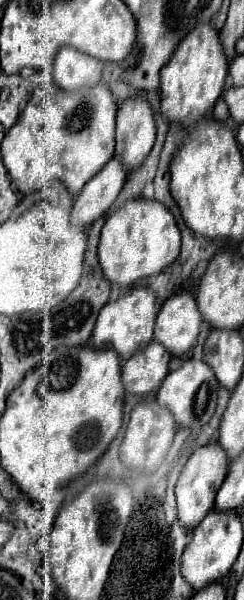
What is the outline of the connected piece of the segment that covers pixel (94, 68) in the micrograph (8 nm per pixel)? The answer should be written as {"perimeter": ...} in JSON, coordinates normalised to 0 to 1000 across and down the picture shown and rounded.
{"perimeter":[[[246,80],[221,93],[213,130],[254,150],[320,150],[393,140],[418,127],[418,103],[303,80]]]}

